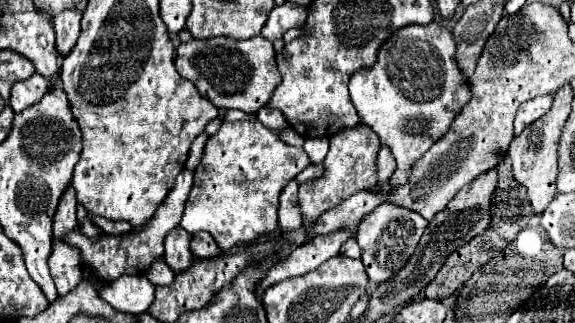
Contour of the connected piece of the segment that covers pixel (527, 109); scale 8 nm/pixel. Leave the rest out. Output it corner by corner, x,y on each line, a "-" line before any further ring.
549,94
547,96
537,96
537,98
525,102
515,116
515,136
519,136
519,132
523,132
523,128
527,124
533,124
537,118
547,114
549,108
551,108
551,102
553,102
553,98

